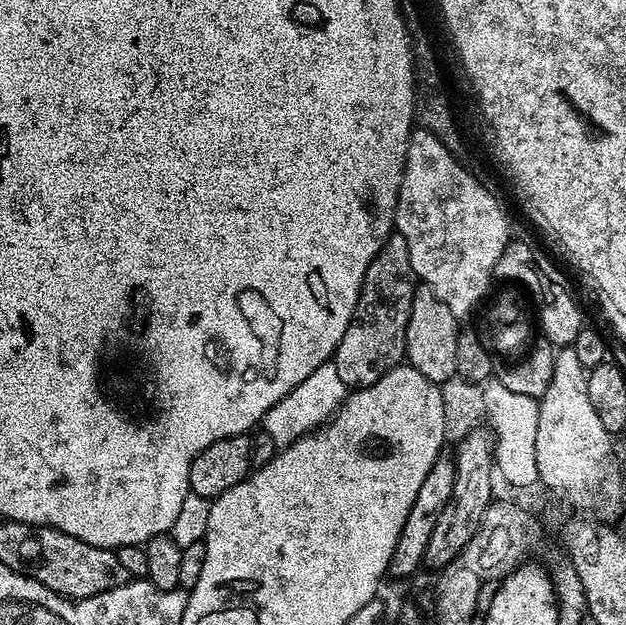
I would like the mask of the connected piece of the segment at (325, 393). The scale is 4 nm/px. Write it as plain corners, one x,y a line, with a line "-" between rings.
328,363
317,367
317,371
312,371
289,391
269,411
265,411
261,422
262,432
273,439
276,447
286,447
292,445
297,439
301,439
307,433
314,433
321,425
326,425
334,417
336,411
343,406
349,390
345,383
341,383
341,374
337,372
337,367
333,363

